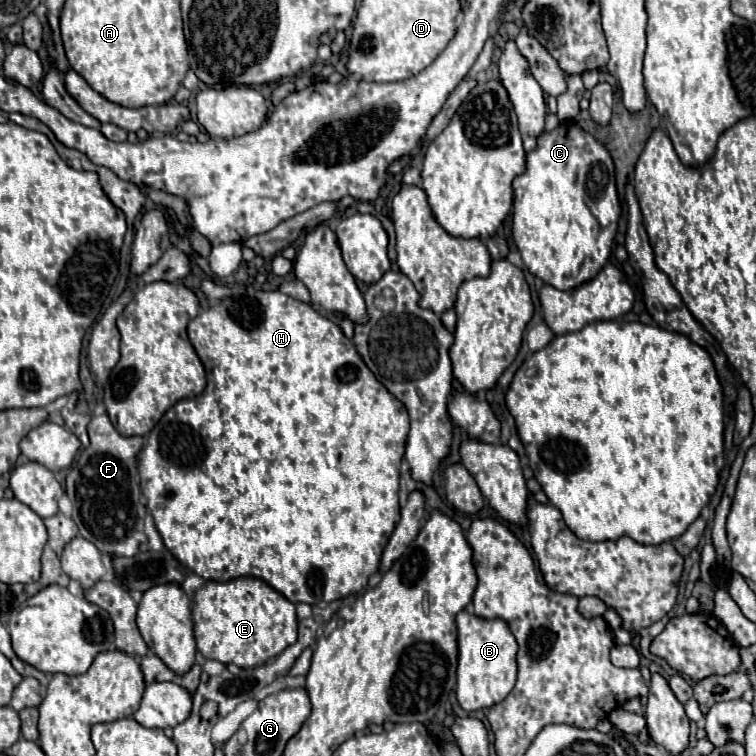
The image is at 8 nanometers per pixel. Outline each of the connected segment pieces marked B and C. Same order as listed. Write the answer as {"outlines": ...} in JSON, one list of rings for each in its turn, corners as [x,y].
{"outlines":[[[[467,609],[457,615],[459,629],[459,669],[457,701],[465,711],[477,711],[501,703],[515,685],[517,641],[503,619],[485,619]]],[[[561,123],[551,133],[541,133],[537,149],[527,153],[527,171],[513,183],[513,239],[529,273],[559,291],[571,291],[591,281],[609,261],[621,205],[615,189],[615,167],[607,149],[589,133],[571,123]]]]}

